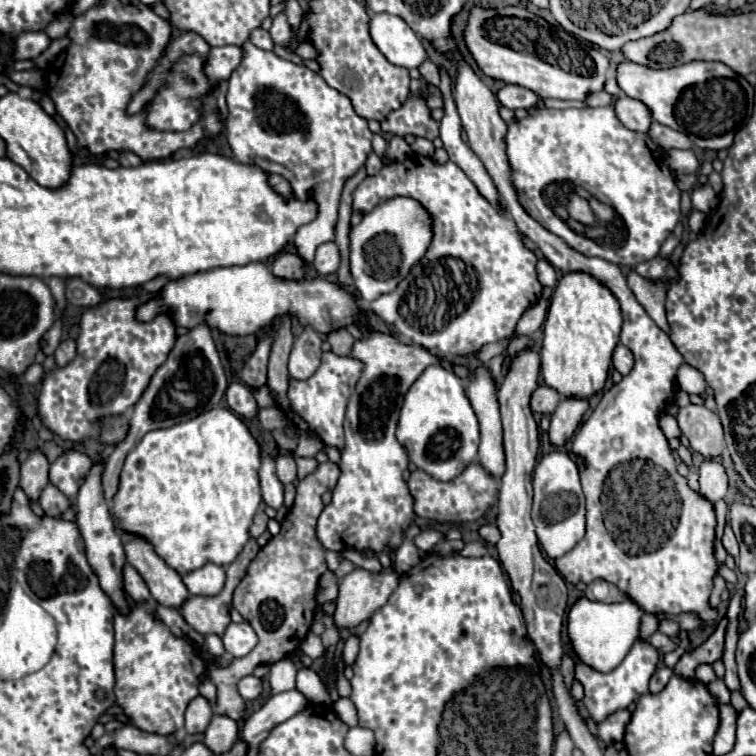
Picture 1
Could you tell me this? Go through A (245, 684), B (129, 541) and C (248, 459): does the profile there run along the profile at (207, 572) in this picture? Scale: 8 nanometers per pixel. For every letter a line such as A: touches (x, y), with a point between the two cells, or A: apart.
A: apart
B: touches (186, 586)
C: touches (203, 566)

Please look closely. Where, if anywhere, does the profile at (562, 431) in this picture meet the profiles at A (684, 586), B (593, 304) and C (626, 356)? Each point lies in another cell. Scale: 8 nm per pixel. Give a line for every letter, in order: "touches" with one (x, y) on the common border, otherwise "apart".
A: touches (574, 433)
B: touches (575, 398)
C: apart

